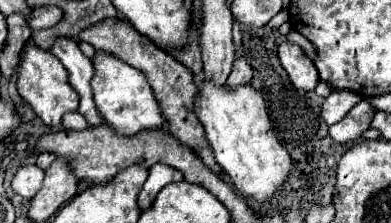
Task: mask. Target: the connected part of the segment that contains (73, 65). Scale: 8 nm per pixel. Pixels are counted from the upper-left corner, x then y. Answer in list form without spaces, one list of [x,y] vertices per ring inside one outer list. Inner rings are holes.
[[[58,36],[54,40],[50,52],[70,72],[70,84],[80,94],[80,108],[78,108],[78,112],[86,116],[90,126],[100,126],[104,120],[102,120],[102,116],[98,116],[98,110],[94,108],[92,92],[90,92],[90,76],[92,76],[92,62],[90,62],[90,58],[86,58],[80,52],[78,42],[74,42],[74,38],[66,38],[66,36]]]

